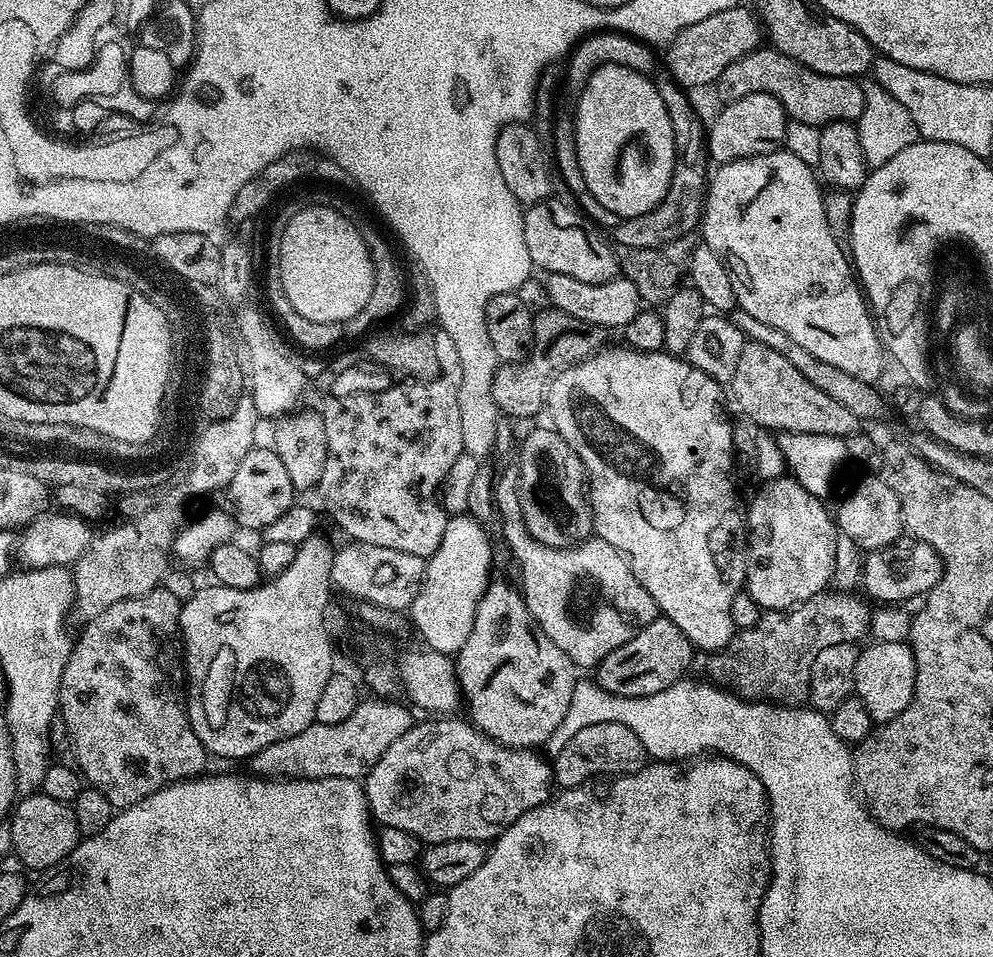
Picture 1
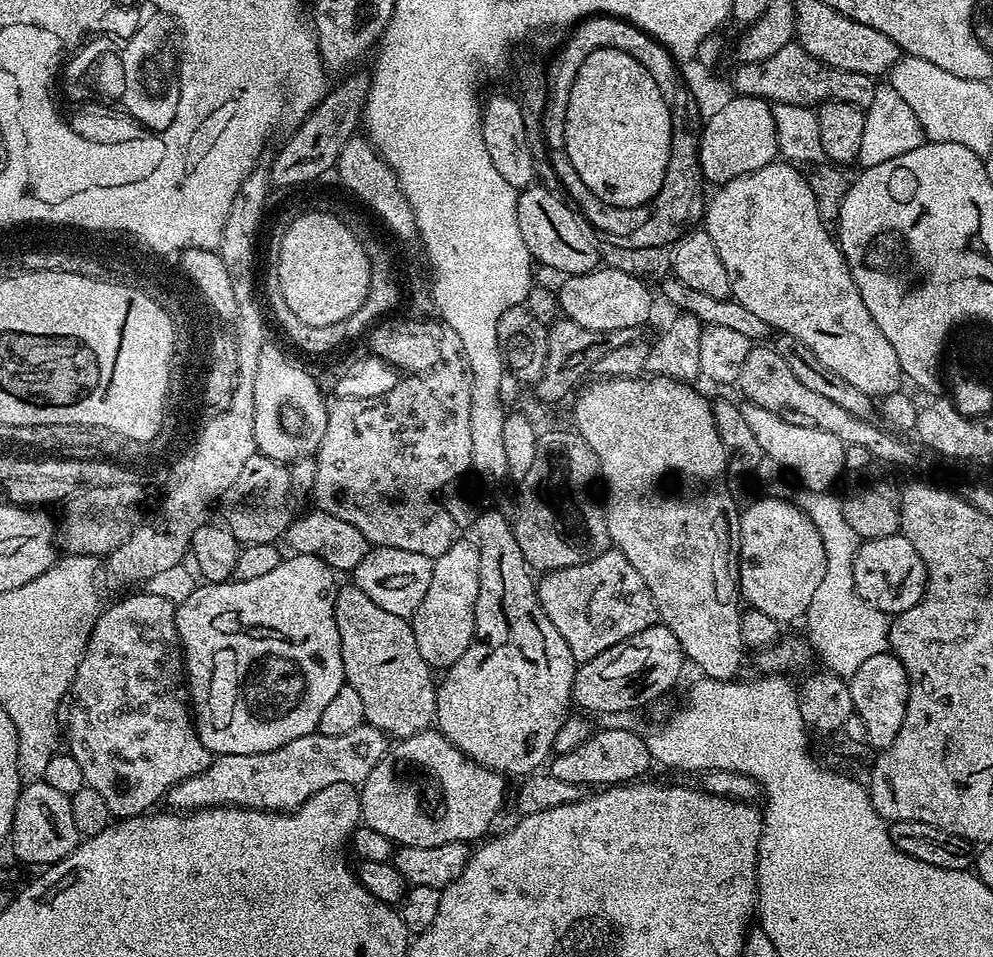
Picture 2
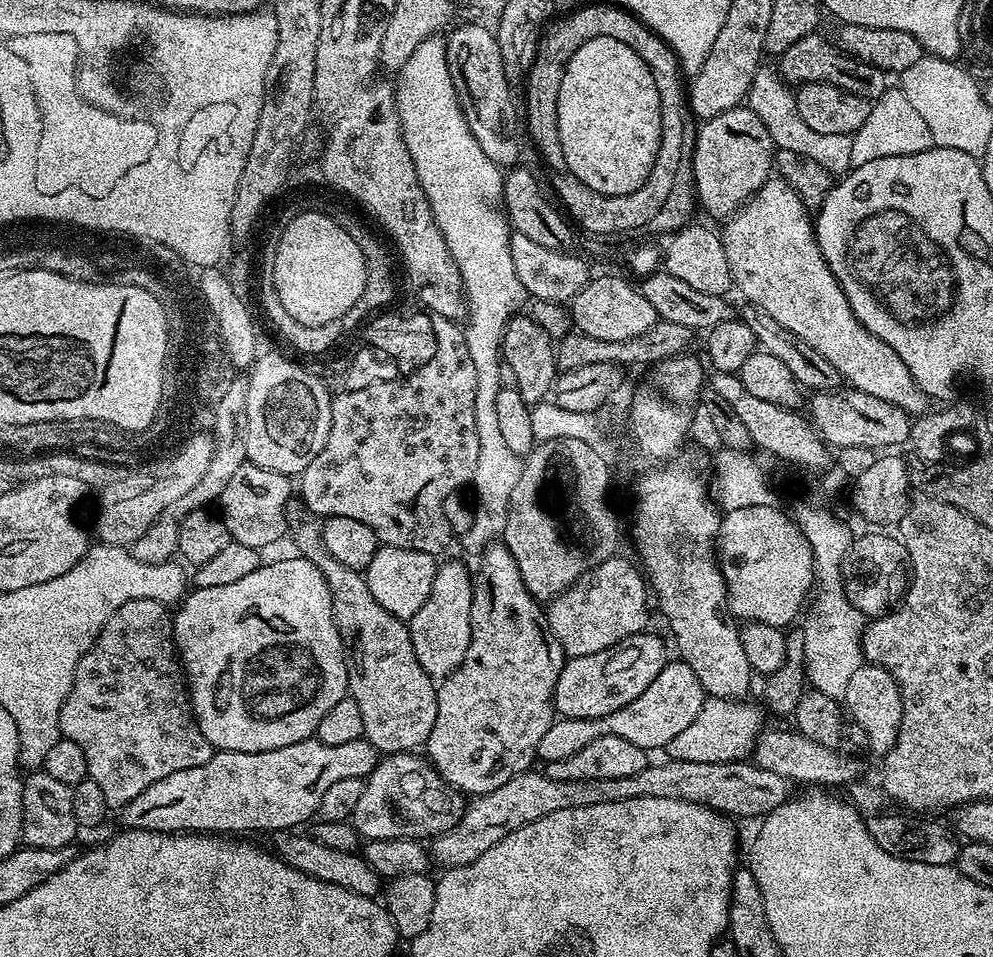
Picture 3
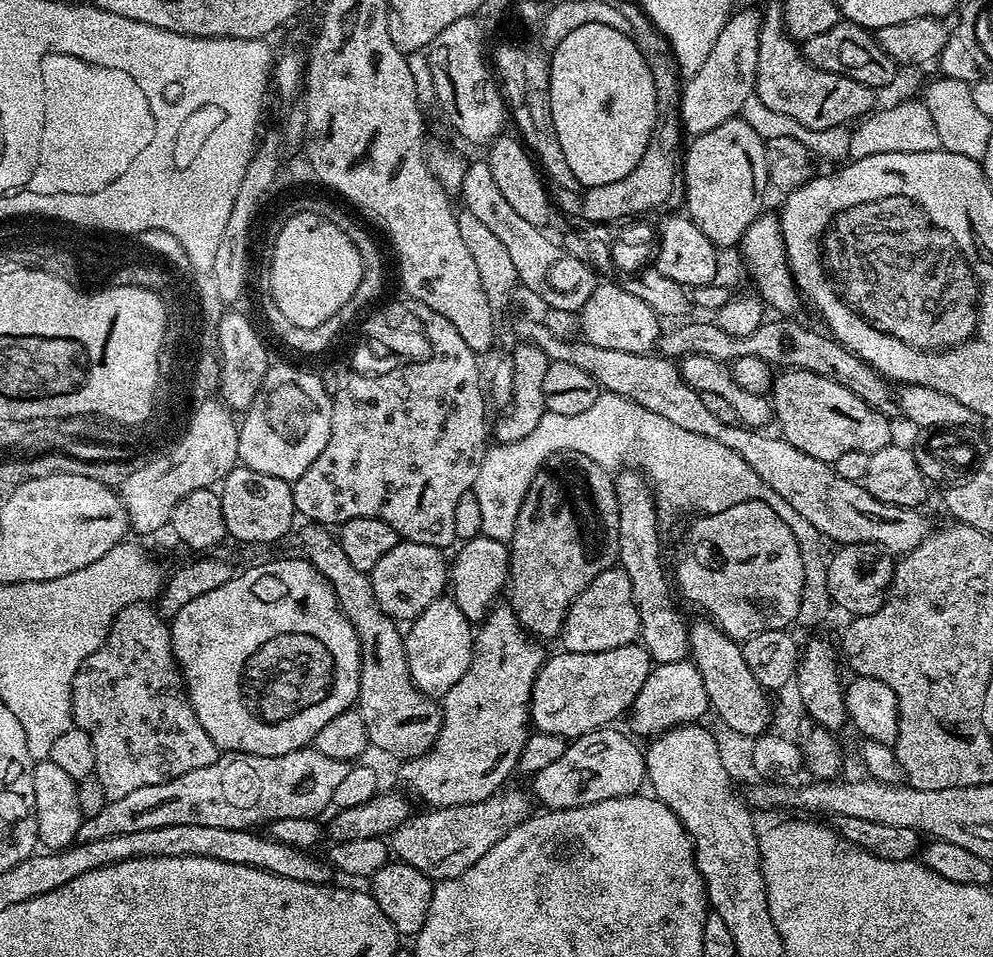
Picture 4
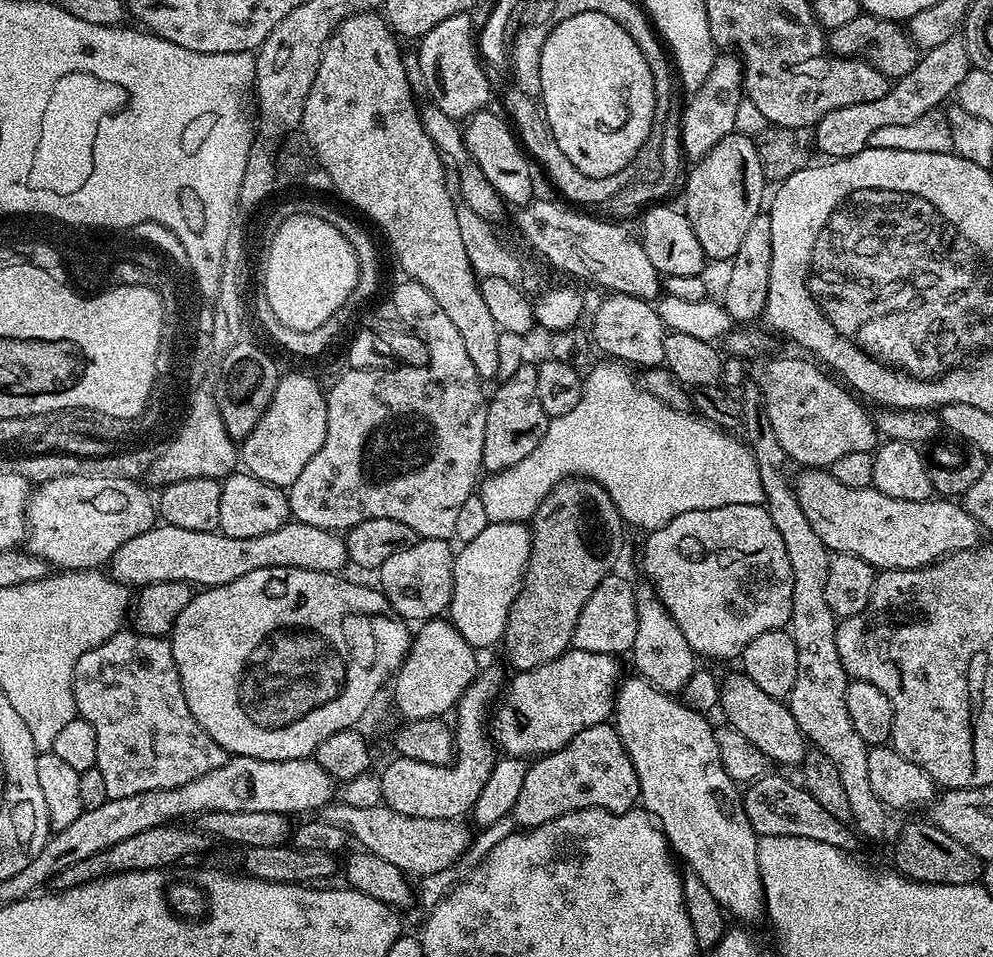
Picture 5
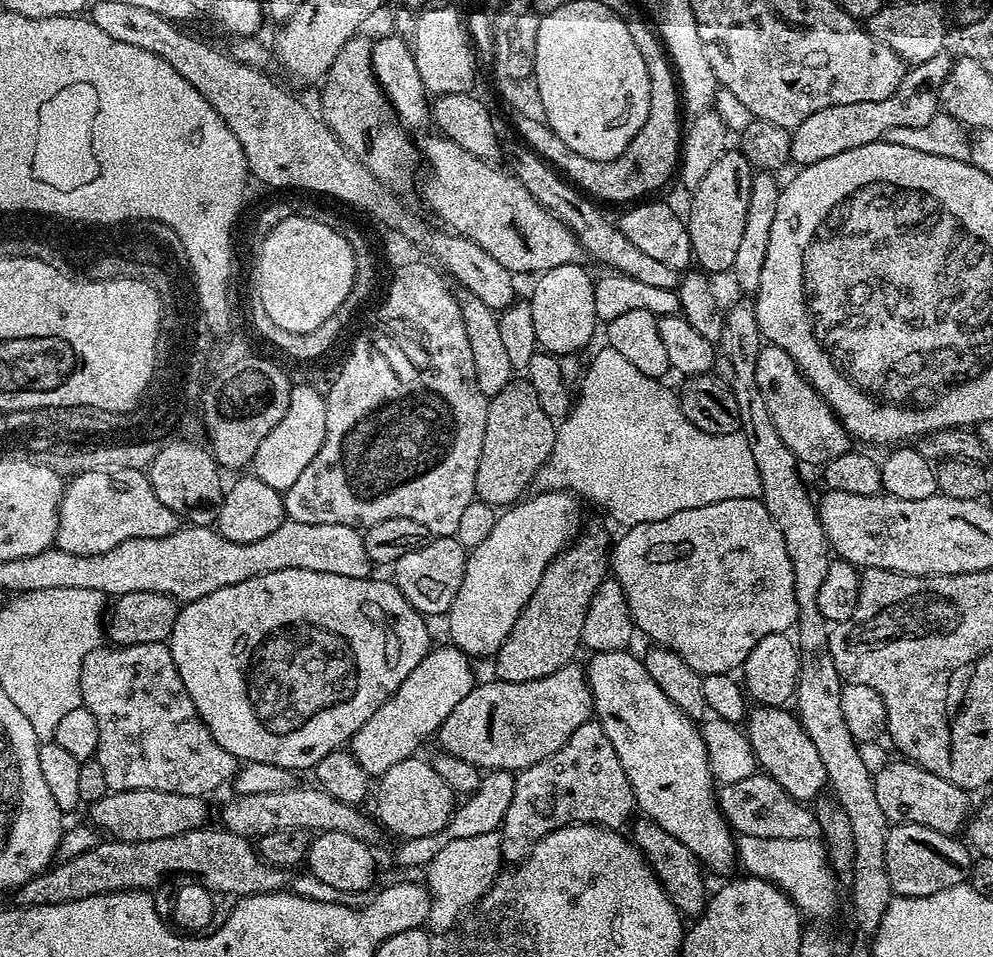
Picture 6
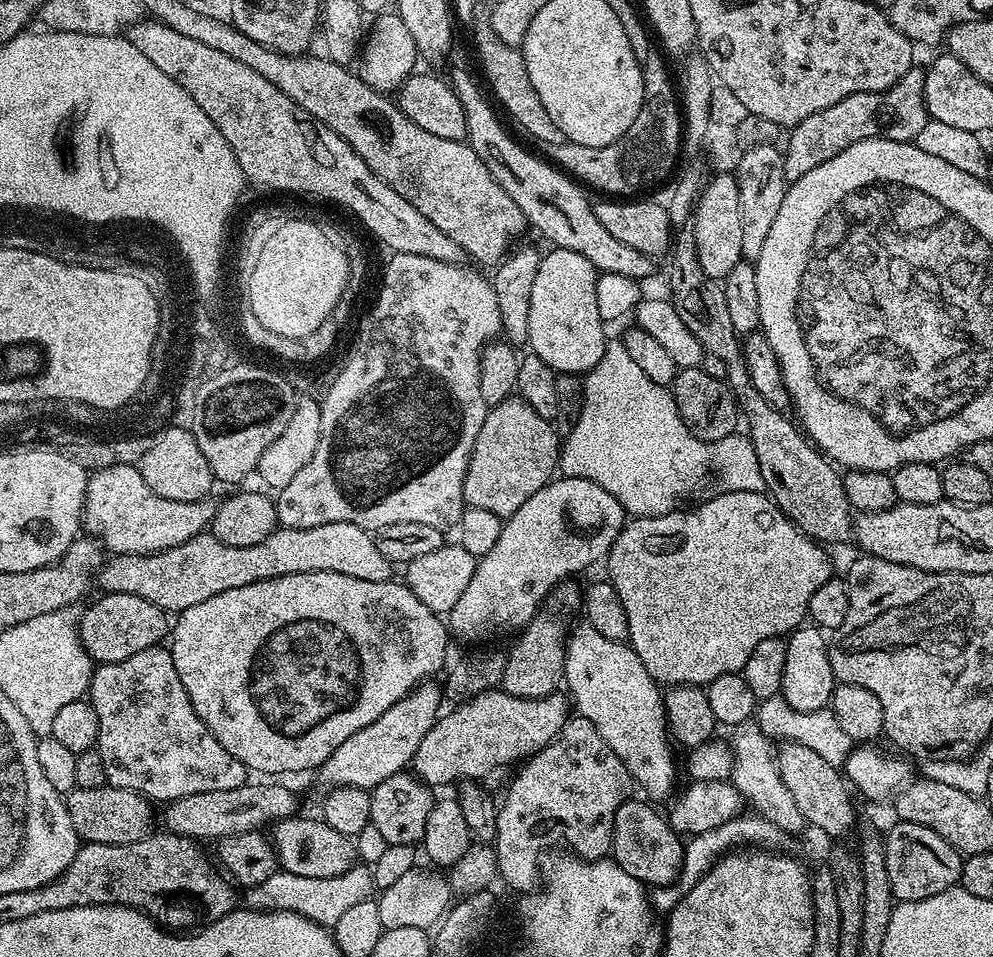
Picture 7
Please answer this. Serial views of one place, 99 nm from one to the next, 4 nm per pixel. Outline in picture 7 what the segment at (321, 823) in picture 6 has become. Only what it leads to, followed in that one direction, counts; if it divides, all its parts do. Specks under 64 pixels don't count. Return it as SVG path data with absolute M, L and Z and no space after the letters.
M249 782L238 786L234 790L206 790L206 794L186 794L186 798L178 798L167 805L164 812L163 827L167 831L179 836L189 836L197 842L215 842L222 836L233 836L243 832L254 832L267 829L277 820L285 820L287 816L297 815L296 796L284 784L280 782L268 782L272 784L255 784Z

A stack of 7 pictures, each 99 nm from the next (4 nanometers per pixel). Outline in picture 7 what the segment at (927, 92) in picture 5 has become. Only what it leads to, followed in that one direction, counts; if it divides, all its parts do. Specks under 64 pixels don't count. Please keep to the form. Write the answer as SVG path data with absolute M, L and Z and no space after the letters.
M914 66L906 70L890 90L850 94L850 98L842 98L842 102L834 102L834 106L826 106L826 110L818 110L818 114L802 118L802 122L787 133L788 145L782 148L784 173L789 182L802 178L802 174L810 174L810 170L814 170L814 166L822 166L822 162L830 162L834 154L842 154L842 150L854 146L854 142L915 141L930 118L924 101L924 74L923 67Z

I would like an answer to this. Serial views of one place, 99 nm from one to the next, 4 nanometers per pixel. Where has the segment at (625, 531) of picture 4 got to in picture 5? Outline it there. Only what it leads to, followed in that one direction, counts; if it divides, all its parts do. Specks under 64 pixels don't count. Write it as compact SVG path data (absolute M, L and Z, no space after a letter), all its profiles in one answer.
M647 582L641 585L636 588L638 630L634 634L634 646L630 659L636 663L635 671L651 682L659 692L683 693L691 676L697 672L698 657L692 651L690 642L686 642L682 630L678 630L678 622L674 622L666 606L656 596L655 587Z

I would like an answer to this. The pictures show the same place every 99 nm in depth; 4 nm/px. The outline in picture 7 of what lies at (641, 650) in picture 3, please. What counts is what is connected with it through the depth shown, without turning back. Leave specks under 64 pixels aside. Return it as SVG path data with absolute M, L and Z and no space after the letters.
M493 690L471 696L470 699L457 703L455 707L453 712L445 711L437 719L436 724L430 726L430 730L426 730L426 738L422 738L422 743L418 746L410 765L411 771L419 779L436 790L443 784L455 785L465 780L479 781L484 778L480 776L488 776L507 764L519 765L529 756L542 751L562 730L570 715L570 700L564 694L542 698L518 698L503 690Z

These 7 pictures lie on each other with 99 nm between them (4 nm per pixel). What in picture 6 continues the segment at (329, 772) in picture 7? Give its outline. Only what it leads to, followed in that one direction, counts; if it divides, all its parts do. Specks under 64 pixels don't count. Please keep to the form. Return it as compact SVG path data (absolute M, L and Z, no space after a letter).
M447 646L448 648L429 647L427 654L406 674L406 682L394 690L394 694L374 714L370 714L370 722L362 726L352 735L350 751L366 770L369 777L379 778L390 766L398 766L411 761L412 756L420 748L420 743L427 736L435 737L439 733L442 722L450 718L450 710L470 694L474 687L472 680L473 661L460 648Z

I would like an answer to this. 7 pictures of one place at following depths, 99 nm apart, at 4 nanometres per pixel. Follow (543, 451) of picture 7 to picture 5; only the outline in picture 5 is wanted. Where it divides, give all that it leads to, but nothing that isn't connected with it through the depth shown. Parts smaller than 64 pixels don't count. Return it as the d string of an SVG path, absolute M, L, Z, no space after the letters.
M525 362L518 366L518 371L499 381L498 387L500 389L493 396L491 393L486 414L483 471L488 474L518 466L518 462L535 457L550 427L550 418L538 399L538 367L535 363Z

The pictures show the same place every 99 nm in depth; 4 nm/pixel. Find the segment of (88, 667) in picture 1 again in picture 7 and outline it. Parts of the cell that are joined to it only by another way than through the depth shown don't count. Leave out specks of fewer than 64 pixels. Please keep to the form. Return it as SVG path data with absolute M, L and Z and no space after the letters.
M167 647L141 650L123 662L96 664L92 669L92 683L88 685L87 695L98 714L96 748L106 765L108 783L114 787L136 791L152 802L171 802L186 798L186 794L206 794L206 790L234 790L249 783L248 767L238 762L238 758L234 758L234 754L230 754L230 750L226 750L226 746L222 746L222 742L210 734L206 722L198 718L186 694L186 686L182 686L178 670L174 670L174 658Z

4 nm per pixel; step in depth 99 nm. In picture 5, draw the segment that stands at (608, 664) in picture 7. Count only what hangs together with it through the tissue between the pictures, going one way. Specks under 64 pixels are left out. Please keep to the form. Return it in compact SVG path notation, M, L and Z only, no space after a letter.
M632 674L629 680L627 677L616 690L614 727L626 754L630 754L630 762L634 762L643 807L664 831L669 849L681 861L684 859L688 863L687 871L702 878L706 890L718 898L725 913L731 919L732 916L736 919L733 921L748 922L744 920L756 920L766 912L762 874L758 870L756 853L758 837L750 826L750 818L746 818L741 789L722 766L716 741L717 729L707 719L709 717L705 713L689 708L675 695L659 692L639 674Z

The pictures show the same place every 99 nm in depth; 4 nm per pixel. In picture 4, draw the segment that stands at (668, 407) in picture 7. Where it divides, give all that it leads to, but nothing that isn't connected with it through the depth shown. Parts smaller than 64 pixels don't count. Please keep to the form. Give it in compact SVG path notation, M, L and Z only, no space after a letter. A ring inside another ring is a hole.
M601 391L598 402L594 402L590 410L582 410L582 414L557 416L554 423L556 428L543 429L545 457L553 456L555 452L577 452L609 470L643 472L656 502L656 515L661 521L679 512L688 512L691 508L693 513L707 514L730 510L730 506L738 506L738 502L747 500L766 502L766 506L770 506L770 510L774 510L774 514L790 526L802 554L804 589L796 624L816 628L827 618L828 611L833 611L832 595L828 589L828 562L824 552L826 538L809 520L802 518L790 502L778 498L778 494L774 494L774 490L770 490L770 486L766 486L766 482L762 482L758 474L754 474L754 470L750 470L750 466L734 454L734 450L714 442L714 438L681 430L674 426L674 422L666 422L666 418L661 418L659 414L650 414L650 410L613 392ZM529 438L513 444L496 442L484 453L484 461L482 466L478 466L478 478L471 490L478 498L483 535L495 540L511 541L514 526L518 522L518 510L522 510L526 490L530 490L530 482L534 482L542 463L541 457L536 457L540 452L538 441Z

